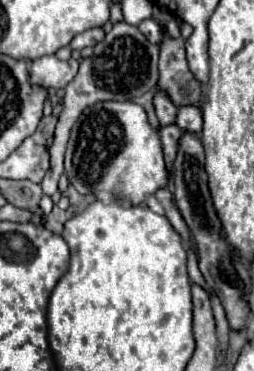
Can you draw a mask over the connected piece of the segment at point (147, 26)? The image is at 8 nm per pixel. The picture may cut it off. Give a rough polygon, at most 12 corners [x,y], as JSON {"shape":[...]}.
{"shape":[[152,19],[142,21],[138,29],[150,43],[160,41],[160,27]]}

